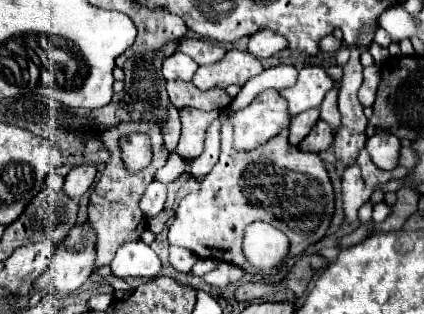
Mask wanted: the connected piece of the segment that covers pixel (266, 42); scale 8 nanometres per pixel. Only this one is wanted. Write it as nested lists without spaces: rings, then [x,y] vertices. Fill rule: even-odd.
[[[260,30],[256,34],[250,36],[250,42],[248,42],[248,52],[258,56],[258,58],[270,58],[274,56],[276,52],[284,50],[288,46],[288,40],[272,30]]]

